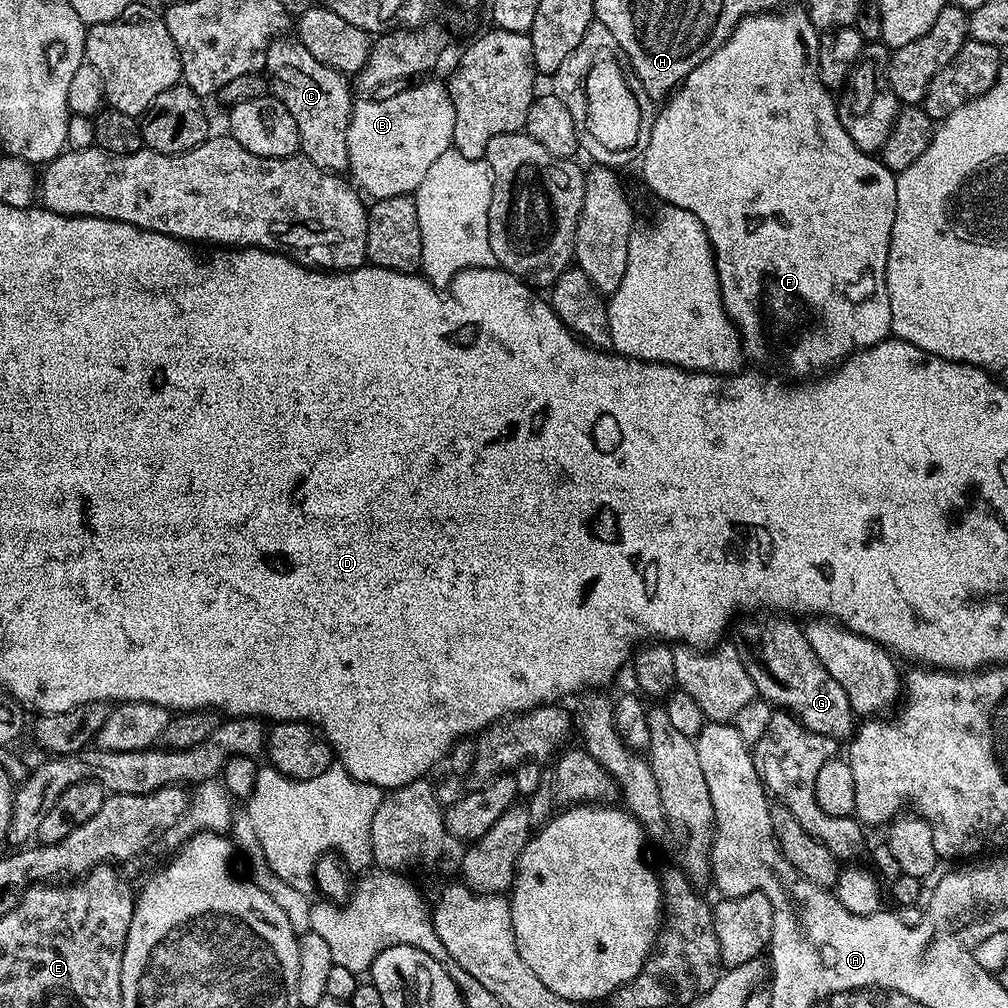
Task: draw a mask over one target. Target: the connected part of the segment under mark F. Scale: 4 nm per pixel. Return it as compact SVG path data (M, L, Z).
M803 7L786 8L745 16L738 22L728 41L684 79L684 83L663 105L665 108L657 114L652 133L649 136L647 133L642 165L649 190L661 196L665 205L690 213L706 230L708 241L712 243L712 254L716 257L716 273L724 308L740 331L747 359L757 360L760 364L785 364L796 376L812 376L815 372L824 374L835 369L853 352L862 352L889 339L892 313L890 290L886 286L886 262L896 217L897 173L891 172L883 159L863 152L854 138L846 134L846 126L842 126L836 113L837 101L820 77L821 33L813 26Z

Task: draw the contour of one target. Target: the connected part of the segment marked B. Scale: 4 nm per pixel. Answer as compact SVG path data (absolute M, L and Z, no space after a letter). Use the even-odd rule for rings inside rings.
M424 80L385 100L357 99L348 123L347 171L352 172L351 179L376 200L415 193L430 166L452 148L455 121L449 85L436 80Z

